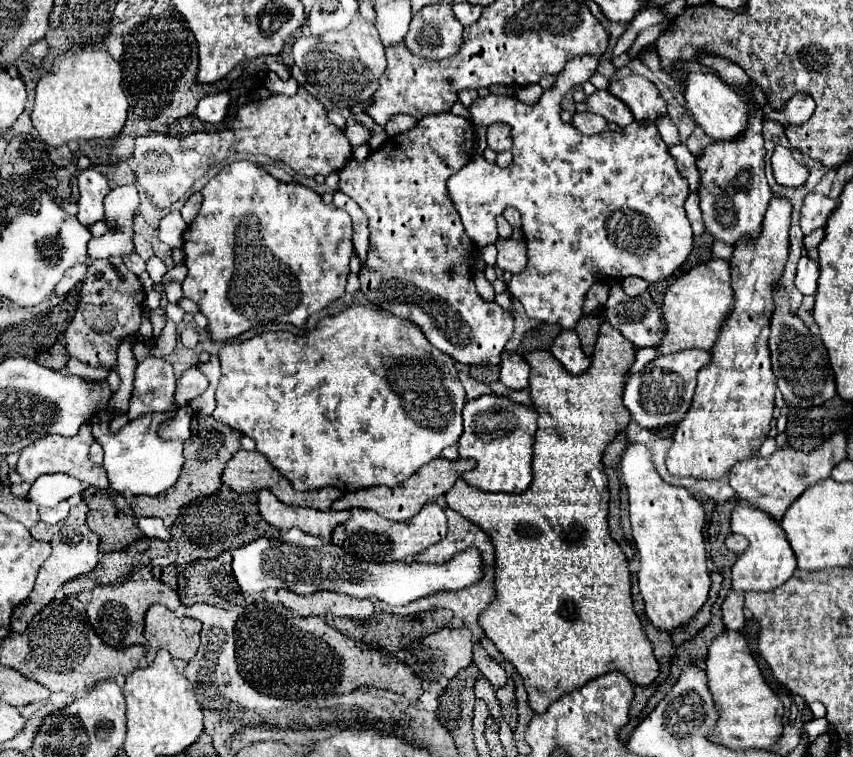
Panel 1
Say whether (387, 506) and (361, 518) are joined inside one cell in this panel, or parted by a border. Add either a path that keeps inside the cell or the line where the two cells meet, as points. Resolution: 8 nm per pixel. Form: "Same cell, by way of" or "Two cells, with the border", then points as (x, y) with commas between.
Two cells, with the border (350, 510), (357, 507), (370, 509), (371, 511), (376, 511), (381, 517), (394, 522), (410, 521), (413, 517)

